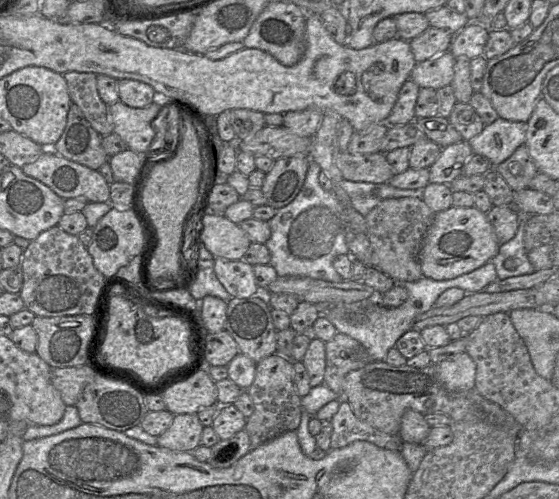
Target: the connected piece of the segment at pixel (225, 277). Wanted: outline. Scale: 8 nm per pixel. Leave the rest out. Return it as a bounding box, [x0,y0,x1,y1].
[213,258,260,298]

